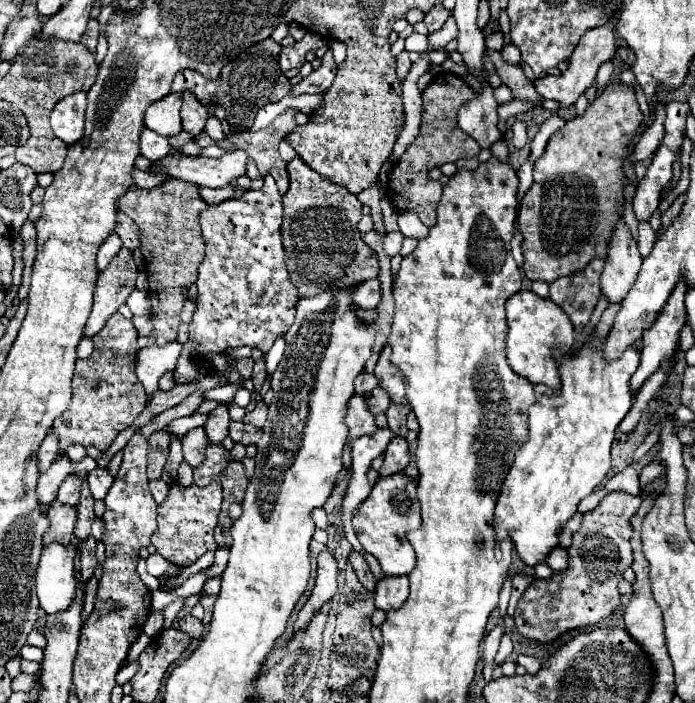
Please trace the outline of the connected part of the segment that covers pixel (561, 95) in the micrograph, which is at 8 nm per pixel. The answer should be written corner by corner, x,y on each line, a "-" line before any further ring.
609,17
607,23
603,23
603,25
595,27
595,29
589,29
589,31
581,37
579,45
575,47
575,53
571,55
571,61
569,61
569,69
567,69
561,77
557,77
557,79
553,79
553,77
535,79
535,83
533,83
535,89
537,89
545,99
555,99
555,101
561,103
561,107
571,107
571,105
577,101
577,97
583,95
585,89
593,85
599,65
605,63
605,61
611,61
613,55
615,55
615,51
617,51
617,37
615,37
613,21
615,21
615,17

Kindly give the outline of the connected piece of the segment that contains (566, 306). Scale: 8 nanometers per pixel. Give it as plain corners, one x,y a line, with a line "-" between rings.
594,259
583,271
550,284
549,298
569,315
575,327
585,327
601,297
599,277
604,265
604,259

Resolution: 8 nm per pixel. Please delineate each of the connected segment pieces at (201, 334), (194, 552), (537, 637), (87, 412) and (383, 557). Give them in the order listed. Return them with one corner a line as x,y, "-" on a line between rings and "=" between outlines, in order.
271,175
263,177
259,191
245,191
239,199
209,205
209,209
201,213
201,231
207,251
199,265
199,303
189,327
189,341
183,345
175,369
175,383
197,379
203,359
209,359
211,353
221,353
225,347
249,345
267,353
275,339
291,327
299,295
285,267
279,231
281,217
281,195
=
173,483
169,487
169,495
163,503
157,505
157,531
151,537
157,553
163,555
167,561
177,563
181,567
195,563
203,553
215,551
217,543
213,537
213,529
217,525
217,515
221,509
221,485
211,483
207,487
179,487
=
611,491
603,501
583,515
581,529
573,533
573,545
567,549
569,561
565,571
553,571
549,579
535,579
515,611
517,631
531,641
551,643
567,631
599,625
609,619
621,605
619,581
623,571
631,567
631,519
641,507
639,495
=
119,311
113,313
107,321
107,325
93,337
95,349
93,355
87,359
77,361
75,365
75,375
73,375
73,399
67,407
67,411
63,413
61,419
57,419
51,427
51,431
55,435
59,435
59,453
65,455
69,445
85,445
85,447
95,447
95,449
107,449
113,439
127,429
135,417
139,413
143,413
143,409
147,407
147,395
143,385
137,379
135,373
135,359
137,359
137,329
133,327
131,321
127,321
=
405,473
379,477
369,497
359,505
357,513
353,515
353,529
359,543
379,561
385,575
409,575
409,571
415,567
415,551
407,541
407,531
419,527
421,507
417,499
417,481
409,479

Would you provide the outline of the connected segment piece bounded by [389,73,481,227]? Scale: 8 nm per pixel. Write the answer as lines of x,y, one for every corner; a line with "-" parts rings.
441,73
435,77
435,81
429,83
429,87
421,93
423,99
423,113
421,113
421,127
415,141
409,145
405,155
395,163
395,167
389,173
389,187
397,187
397,193
391,193
391,203
397,211
413,211
419,215
419,219
431,227
435,225
435,209
441,199
441,183
431,181
427,177
427,171
431,167
439,167
449,161
457,159
469,159
477,157
481,147
473,137
463,133
455,121
455,111
461,103
469,101
475,95
475,91
457,75
453,73

